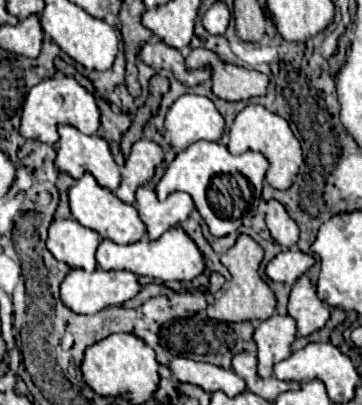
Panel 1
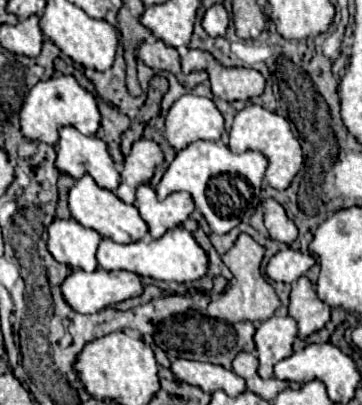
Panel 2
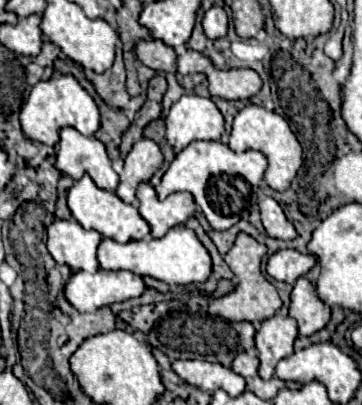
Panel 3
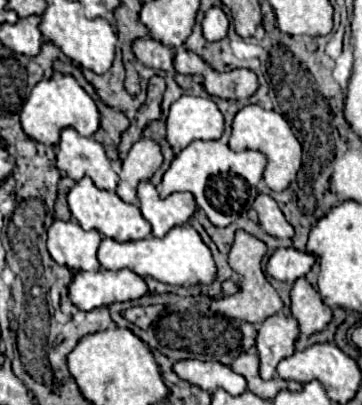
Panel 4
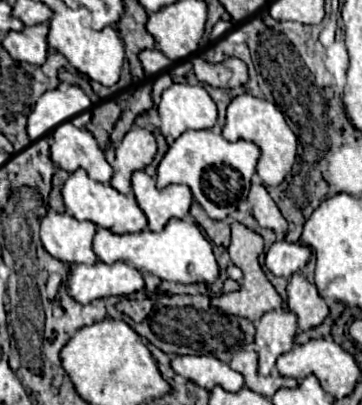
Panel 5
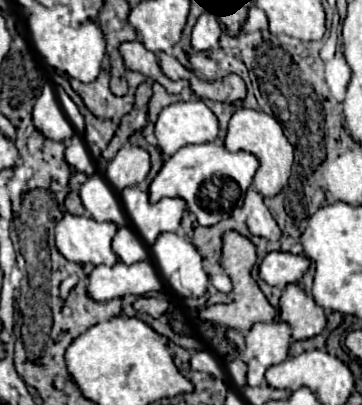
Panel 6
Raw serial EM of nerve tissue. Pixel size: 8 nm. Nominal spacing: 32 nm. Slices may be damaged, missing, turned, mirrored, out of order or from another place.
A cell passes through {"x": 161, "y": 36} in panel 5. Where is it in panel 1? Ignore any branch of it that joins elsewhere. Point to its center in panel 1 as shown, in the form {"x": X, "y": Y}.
{"x": 174, "y": 24}

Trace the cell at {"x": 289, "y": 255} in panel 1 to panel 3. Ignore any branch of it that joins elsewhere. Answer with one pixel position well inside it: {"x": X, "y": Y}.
{"x": 288, "y": 265}

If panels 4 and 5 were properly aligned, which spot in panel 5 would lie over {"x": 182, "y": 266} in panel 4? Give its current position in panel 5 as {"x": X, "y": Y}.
{"x": 179, "y": 262}

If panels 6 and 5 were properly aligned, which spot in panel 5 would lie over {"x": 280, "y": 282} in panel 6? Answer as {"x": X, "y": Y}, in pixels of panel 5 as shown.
{"x": 285, "y": 271}

